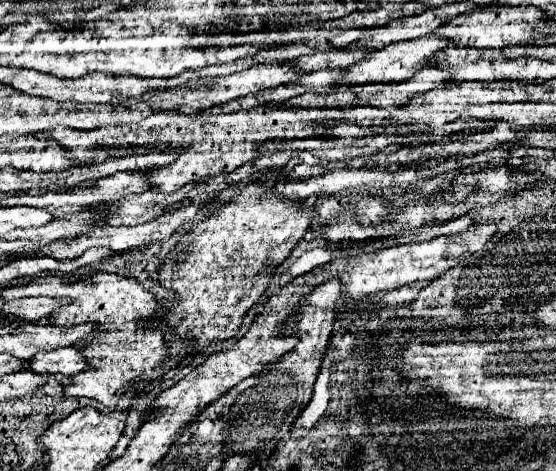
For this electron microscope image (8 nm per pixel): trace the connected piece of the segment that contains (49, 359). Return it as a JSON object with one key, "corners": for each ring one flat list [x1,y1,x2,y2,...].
{"corners":[[57,348,53,352,37,352,33,358,27,360,27,370,35,374,63,374,75,376,77,372,87,370,89,364,81,356,77,348]]}

